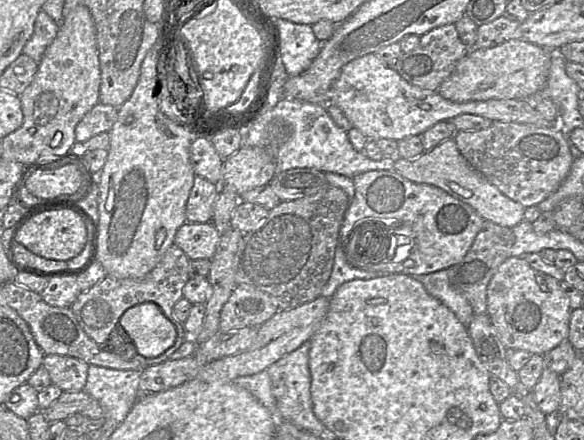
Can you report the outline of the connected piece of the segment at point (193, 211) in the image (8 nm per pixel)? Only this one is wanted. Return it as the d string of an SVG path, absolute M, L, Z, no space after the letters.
M196 176L186 206L187 222L211 222L218 195L219 185L201 176Z

